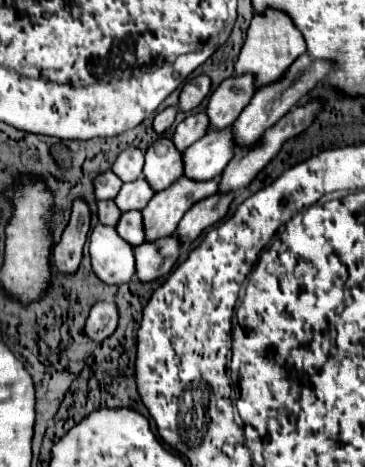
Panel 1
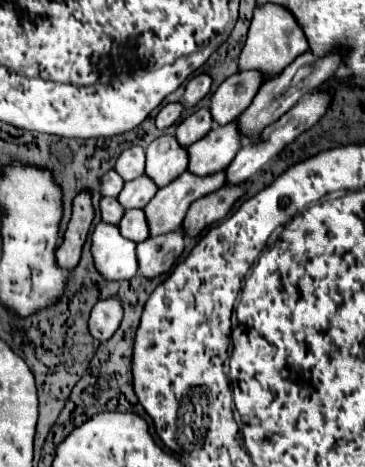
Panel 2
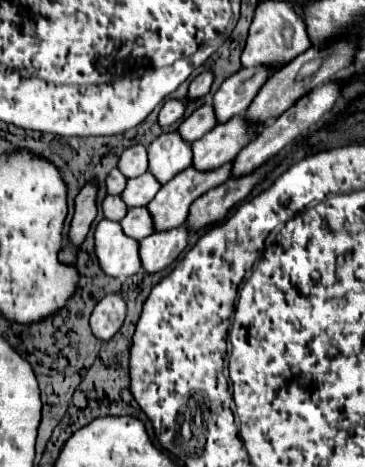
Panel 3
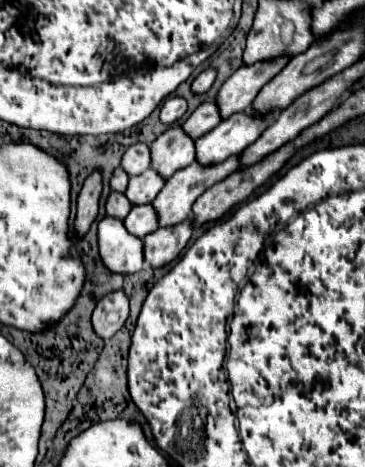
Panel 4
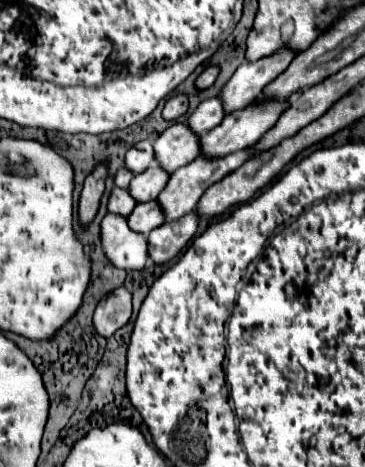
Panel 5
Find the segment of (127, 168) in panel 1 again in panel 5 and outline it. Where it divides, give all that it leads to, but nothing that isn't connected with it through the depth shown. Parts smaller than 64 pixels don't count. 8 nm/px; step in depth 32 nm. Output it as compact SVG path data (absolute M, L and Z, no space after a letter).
M148 140L134 144L124 156L124 168L128 168L132 174L140 174L152 164L154 164L154 150L152 142Z

